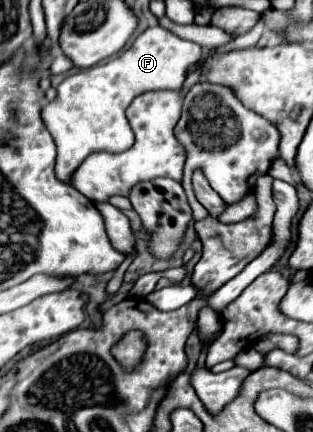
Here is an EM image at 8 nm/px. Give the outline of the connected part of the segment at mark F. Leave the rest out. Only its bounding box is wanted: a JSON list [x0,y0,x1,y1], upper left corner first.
[42,27,202,185]

